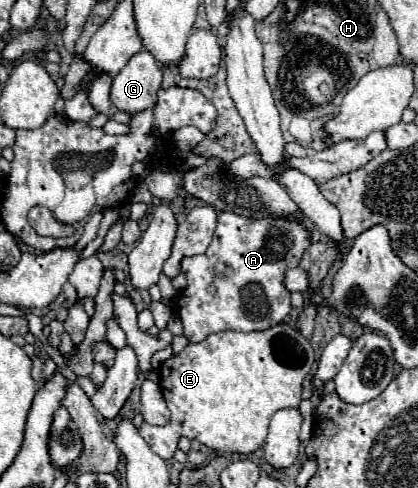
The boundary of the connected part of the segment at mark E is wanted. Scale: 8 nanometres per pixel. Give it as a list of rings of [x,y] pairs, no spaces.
[[[277,324],[263,332],[235,332],[225,330],[207,336],[199,344],[187,344],[187,348],[165,360],[159,368],[159,386],[163,390],[163,398],[171,410],[171,420],[165,426],[141,426],[141,436],[151,446],[155,454],[165,460],[171,460],[177,442],[181,436],[189,440],[199,440],[207,448],[227,452],[227,454],[251,454],[261,448],[267,438],[267,426],[271,416],[283,408],[299,408],[301,402],[301,386],[305,376],[311,372],[315,362],[313,346],[307,338],[301,336],[299,330]]]

